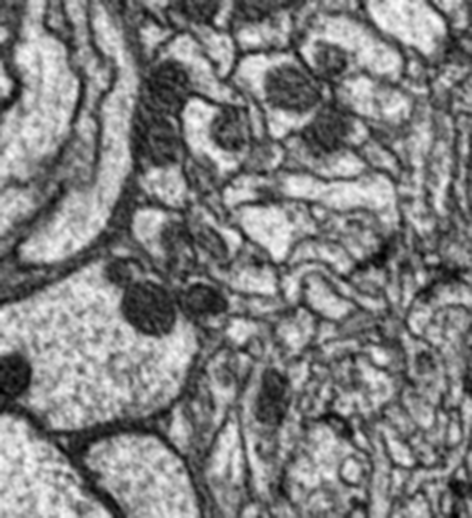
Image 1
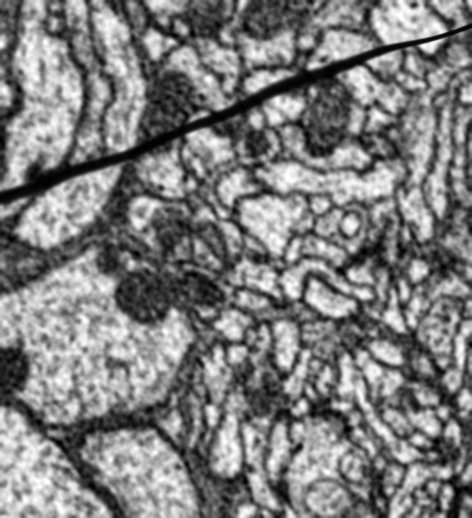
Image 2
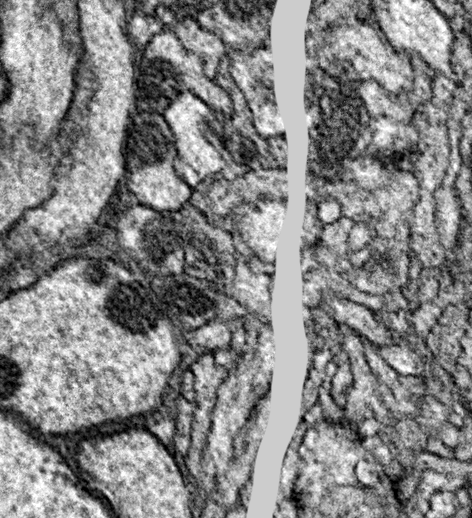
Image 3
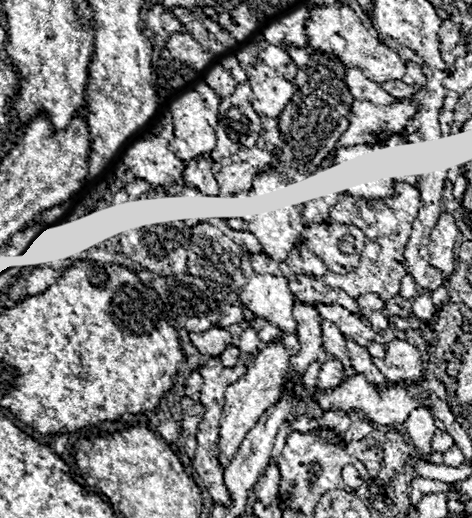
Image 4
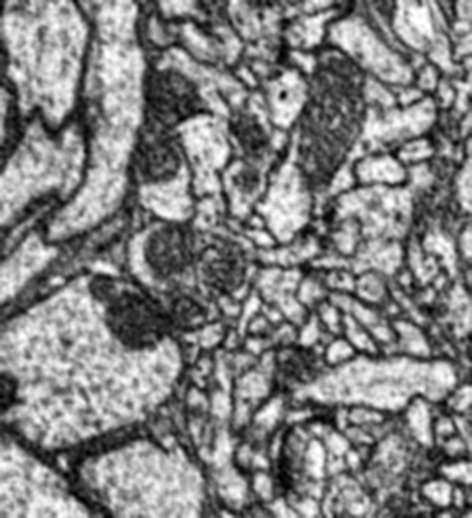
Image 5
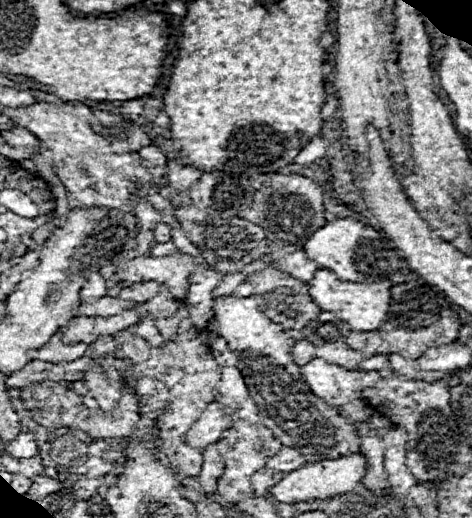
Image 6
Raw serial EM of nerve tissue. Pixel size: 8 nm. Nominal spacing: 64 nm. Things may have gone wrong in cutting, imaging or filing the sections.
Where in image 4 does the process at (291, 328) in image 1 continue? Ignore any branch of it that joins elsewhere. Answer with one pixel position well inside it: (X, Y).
(245, 402)

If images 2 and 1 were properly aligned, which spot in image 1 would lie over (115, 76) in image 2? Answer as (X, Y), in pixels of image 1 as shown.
(112, 66)

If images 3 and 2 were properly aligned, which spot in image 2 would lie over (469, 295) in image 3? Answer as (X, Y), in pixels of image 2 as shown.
(459, 286)

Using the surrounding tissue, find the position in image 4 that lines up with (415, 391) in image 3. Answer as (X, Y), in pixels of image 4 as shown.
(404, 396)

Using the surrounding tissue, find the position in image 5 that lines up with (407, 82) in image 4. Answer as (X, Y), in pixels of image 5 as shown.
(417, 82)

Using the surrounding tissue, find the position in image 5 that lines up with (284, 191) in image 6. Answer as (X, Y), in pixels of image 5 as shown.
(151, 270)

